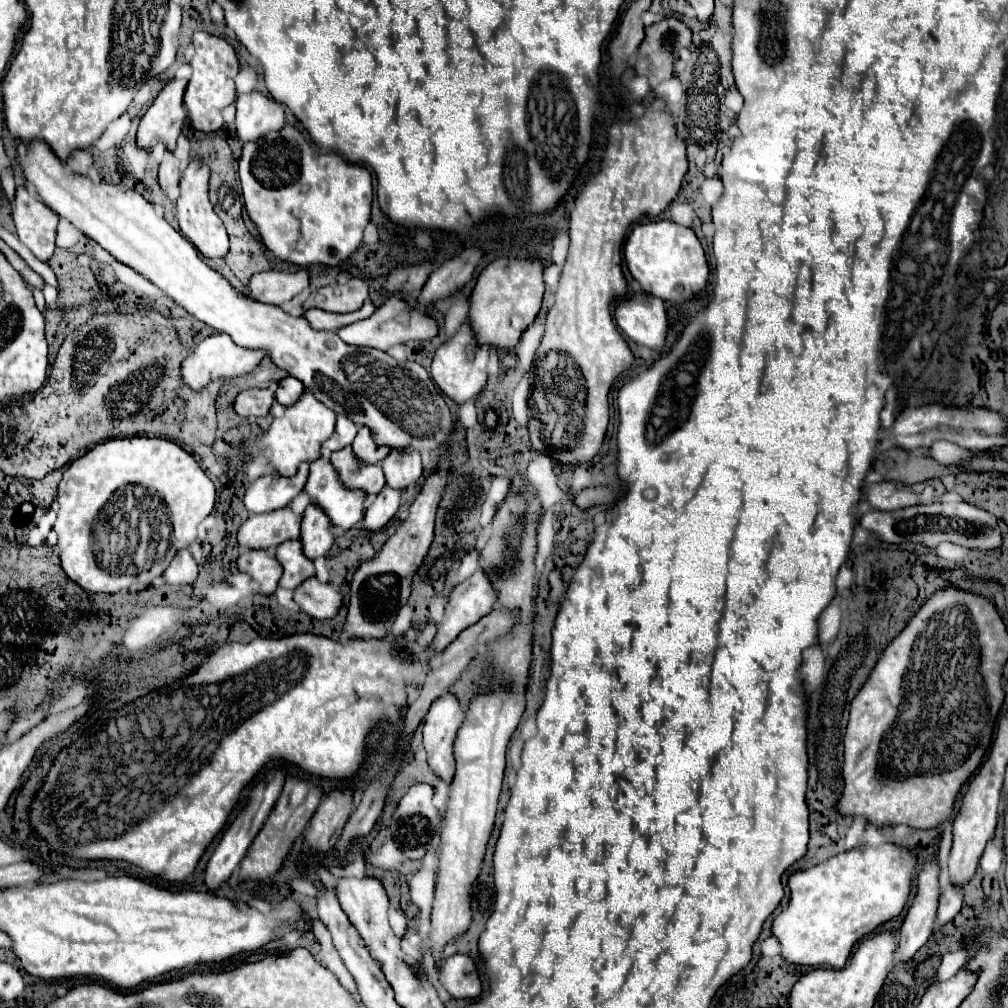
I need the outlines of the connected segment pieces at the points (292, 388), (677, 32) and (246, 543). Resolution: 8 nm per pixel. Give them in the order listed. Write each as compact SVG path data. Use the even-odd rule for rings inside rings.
M286 377L286 379L280 379L278 381L278 387L276 387L276 401L280 405L292 405L300 399L300 395L304 393L304 385L294 379L294 377Z
M664 17L660 23L646 29L646 37L638 47L638 59L634 65L636 75L644 75L652 89L674 75L674 61L682 49L692 43L690 29L674 19Z
M284 507L274 513L250 515L238 531L238 543L248 549L276 549L288 539L300 537L302 515Z

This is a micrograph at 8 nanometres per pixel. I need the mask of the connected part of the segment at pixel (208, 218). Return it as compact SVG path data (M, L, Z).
M192 159L180 177L180 197L176 201L176 217L182 235L208 259L224 257L228 253L228 233L220 217L214 213L208 199L208 179L210 171L202 159Z

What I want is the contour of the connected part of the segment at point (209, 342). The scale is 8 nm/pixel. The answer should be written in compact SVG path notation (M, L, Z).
M216 333L206 337L200 345L194 347L194 351L186 357L186 361L182 363L182 379L186 385L190 385L192 389L202 389L206 387L212 379L218 377L238 377L238 375L246 375L250 371L254 371L254 367L262 361L264 351L252 351L252 349L244 349L240 345L236 345L232 341L230 335L224 333Z

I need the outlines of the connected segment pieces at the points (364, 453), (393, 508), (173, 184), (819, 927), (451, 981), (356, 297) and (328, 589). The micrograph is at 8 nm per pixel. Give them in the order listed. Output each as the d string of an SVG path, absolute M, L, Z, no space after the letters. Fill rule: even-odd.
M362 427L358 431L352 447L354 447L354 455L364 463L380 463L390 453L388 447L376 445L376 441L372 439L372 431L368 427Z
M384 487L376 499L372 501L372 505L366 509L364 519L362 519L362 527L368 531L378 531L382 529L398 511L400 507L400 499L402 499L404 491L396 491L392 487Z
M166 151L164 159L160 163L160 187L166 191L166 195L176 197L178 177L180 177L180 163L170 151Z
M884 843L878 847L868 847L864 851L848 851L816 867L792 873L788 877L790 887L788 907L772 921L772 937L776 937L780 943L780 955L792 965L842 969L848 961L852 947L864 935L870 935L876 927L902 913L910 895L910 881L914 867L916 867L916 853L904 847Z
M452 955L448 959L444 959L442 967L440 967L440 975L438 975L440 983L444 985L444 989L456 997L456 999L476 999L480 993L482 993L482 981L480 981L480 975L478 975L478 981L476 981L476 963L472 957L468 955Z
M350 279L344 285L330 285L316 289L304 301L304 311L308 309L324 309L332 313L350 313L360 309L360 305L368 299L368 287L360 279Z
M316 577L294 589L294 601L314 619L334 619L342 607L342 595L330 583L320 583Z

